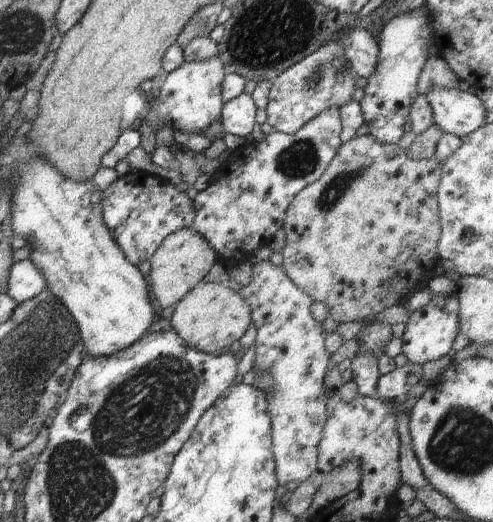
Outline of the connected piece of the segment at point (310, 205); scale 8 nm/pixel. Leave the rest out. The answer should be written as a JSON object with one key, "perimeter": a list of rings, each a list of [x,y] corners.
{"perimeter":[[[370,134],[361,137],[356,136],[342,143],[324,174],[316,182],[305,186],[292,199],[285,212],[282,229],[286,235],[286,244],[281,252],[283,256],[282,270],[302,292],[308,293],[314,302],[326,304],[330,318],[336,322],[362,323],[370,321],[387,308],[400,304],[407,295],[412,295],[426,287],[429,280],[434,276],[436,266],[441,262],[437,251],[437,242],[441,235],[437,201],[440,177],[441,164],[435,158],[412,160],[407,155],[407,151],[399,145],[382,144]]]}

